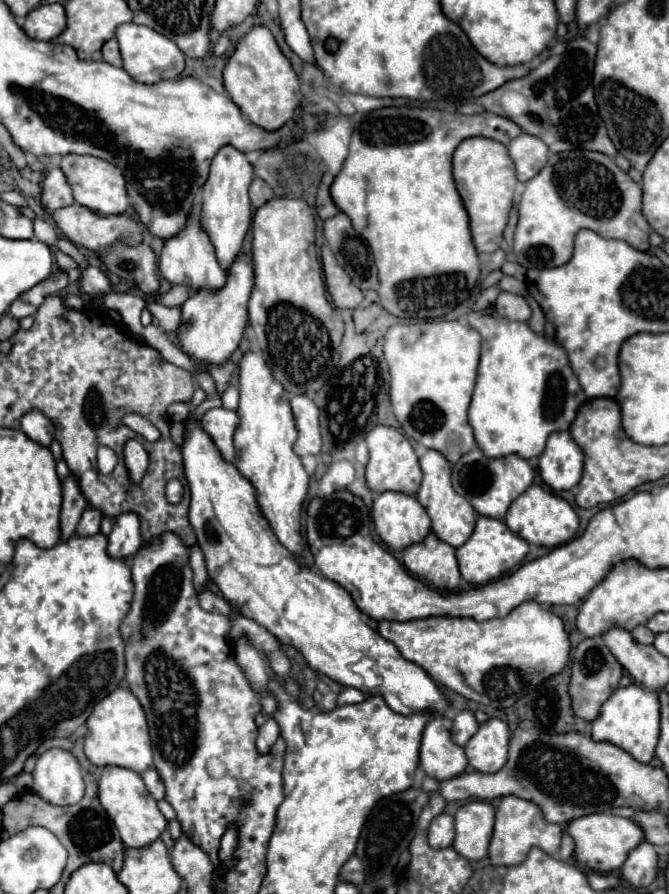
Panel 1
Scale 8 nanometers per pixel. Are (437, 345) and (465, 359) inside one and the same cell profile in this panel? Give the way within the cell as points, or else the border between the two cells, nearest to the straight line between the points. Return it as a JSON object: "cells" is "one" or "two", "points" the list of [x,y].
{"cells":"one","points":[[465,357]]}

